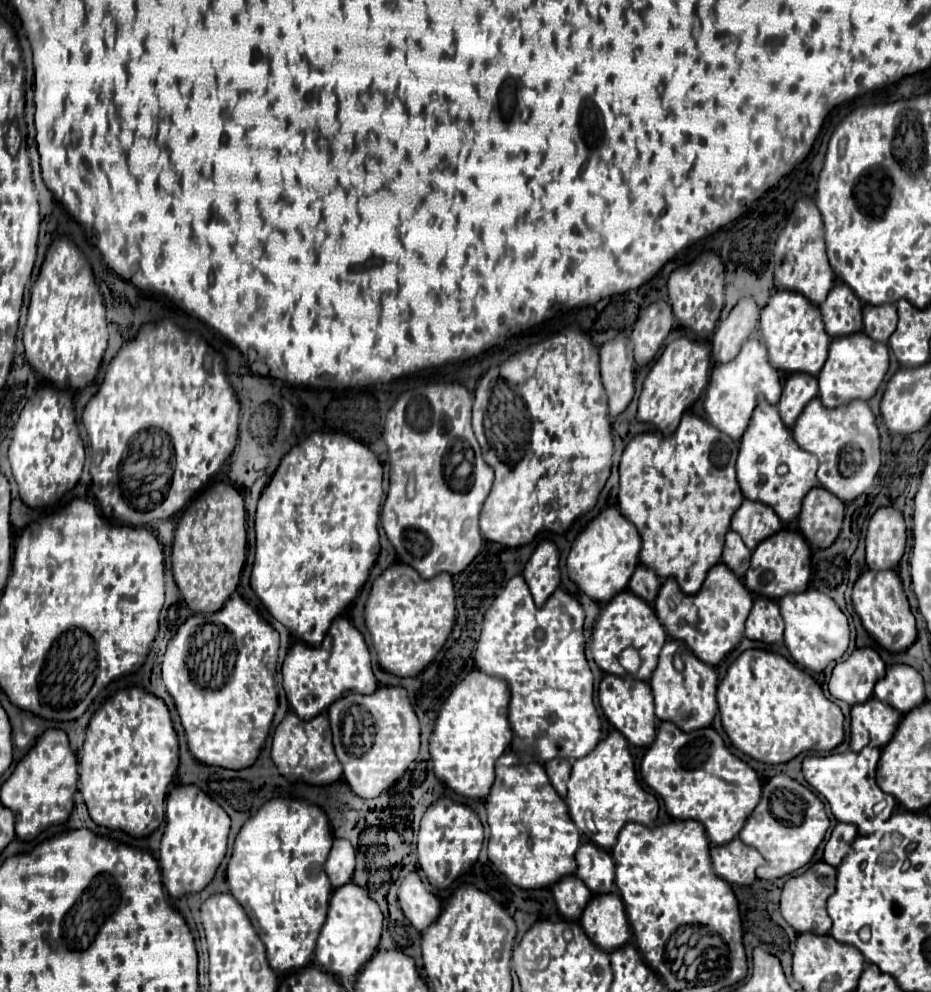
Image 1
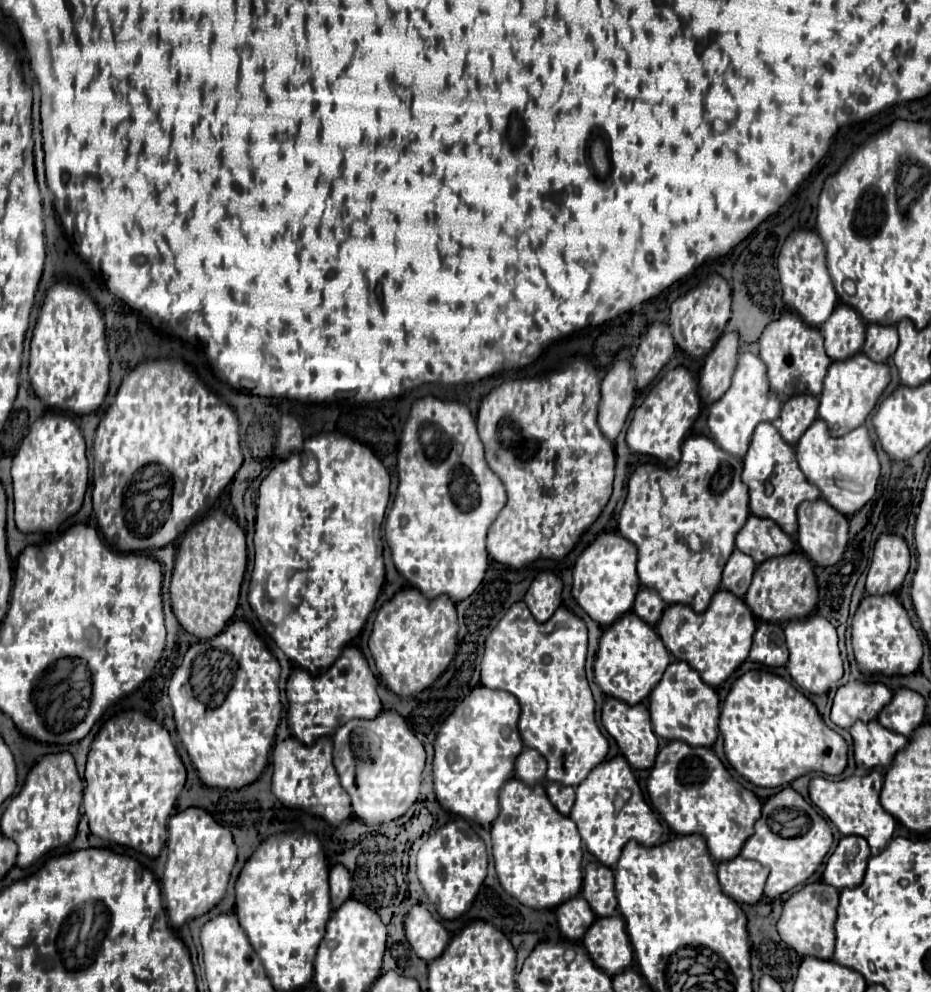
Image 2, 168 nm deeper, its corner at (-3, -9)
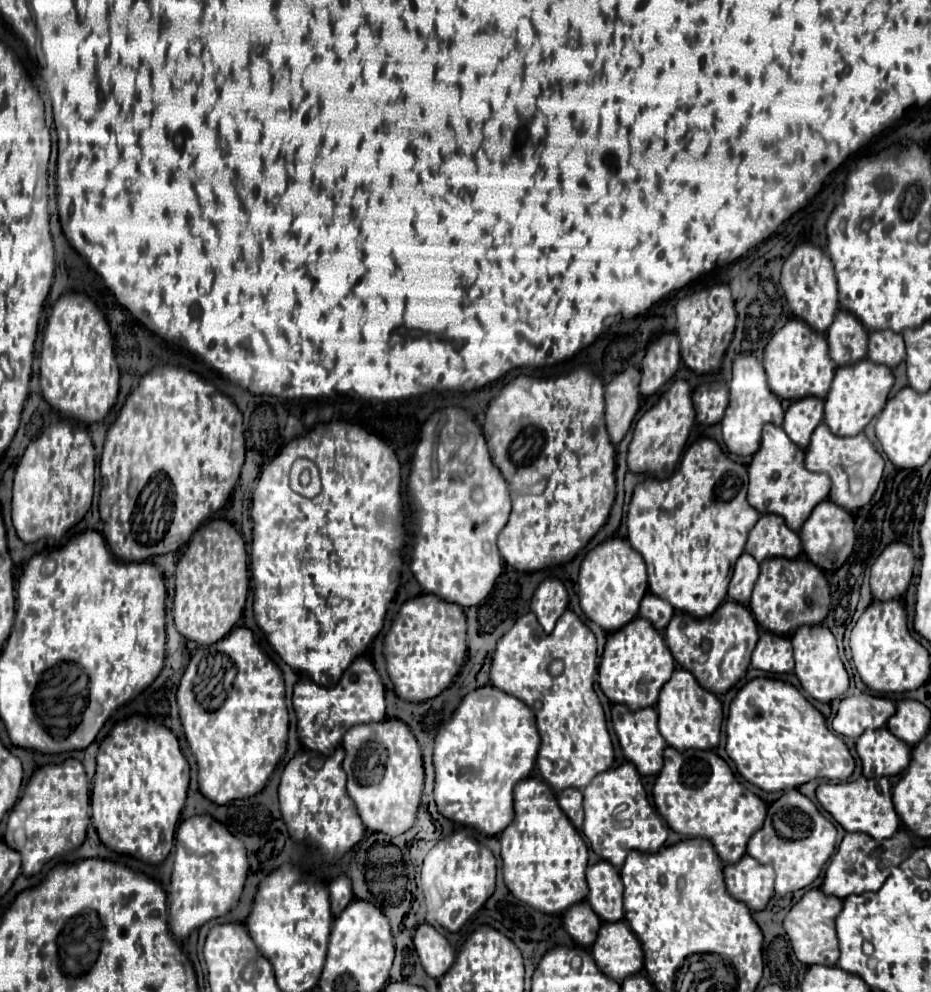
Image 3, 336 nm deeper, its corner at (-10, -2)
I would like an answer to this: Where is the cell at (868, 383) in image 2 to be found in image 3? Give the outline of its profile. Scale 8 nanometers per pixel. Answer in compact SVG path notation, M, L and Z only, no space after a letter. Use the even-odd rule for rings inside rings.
M863 358L855 364L839 366L835 370L831 390L825 398L825 424L837 436L859 434L869 424L869 420L883 410L893 382L895 382L895 378L893 378L891 368L885 364L877 364L869 358Z

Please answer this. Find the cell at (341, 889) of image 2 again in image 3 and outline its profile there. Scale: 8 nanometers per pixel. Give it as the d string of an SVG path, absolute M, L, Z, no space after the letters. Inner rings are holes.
M345 874L337 876L329 884L329 894L331 894L331 912L333 916L339 916L339 912L343 912L343 908L347 908L347 904L353 900L351 880Z

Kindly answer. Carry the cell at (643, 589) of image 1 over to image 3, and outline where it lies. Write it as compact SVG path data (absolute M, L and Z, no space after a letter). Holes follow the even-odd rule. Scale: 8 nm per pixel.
M647 592L647 596L641 600L641 608L639 608L639 616L647 618L657 630L663 630L667 626L667 622L673 616L673 608L671 604L667 604L667 600Z

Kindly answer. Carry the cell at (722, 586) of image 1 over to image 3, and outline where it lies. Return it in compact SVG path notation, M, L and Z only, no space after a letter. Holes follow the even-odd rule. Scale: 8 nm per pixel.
M725 600L711 616L699 620L677 610L663 634L675 660L687 668L703 688L723 694L745 674L751 662L751 652L759 640L759 626L745 604Z

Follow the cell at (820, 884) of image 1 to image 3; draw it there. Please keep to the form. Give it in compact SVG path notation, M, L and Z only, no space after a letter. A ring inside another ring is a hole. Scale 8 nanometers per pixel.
M811 888L803 894L803 898L789 910L789 914L783 920L783 928L791 940L795 956L811 966L811 964L825 964L835 966L839 960L839 940L835 934L835 916L841 912L843 900L837 896L825 894L821 888Z

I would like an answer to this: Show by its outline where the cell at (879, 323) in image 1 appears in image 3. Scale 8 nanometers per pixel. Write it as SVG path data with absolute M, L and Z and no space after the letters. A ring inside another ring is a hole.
M875 330L869 334L869 360L895 368L905 356L903 336L893 330Z

